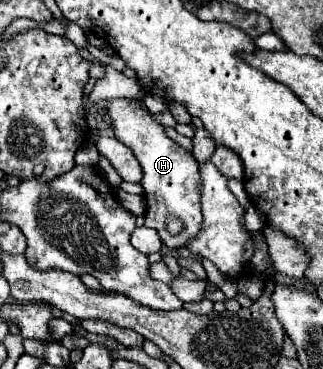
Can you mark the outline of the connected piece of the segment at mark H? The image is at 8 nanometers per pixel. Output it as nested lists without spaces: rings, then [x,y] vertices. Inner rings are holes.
[[[113,99],[107,105],[109,117],[113,121],[115,137],[125,143],[129,149],[133,149],[137,161],[143,167],[143,189],[145,189],[145,201],[147,201],[147,213],[145,213],[145,227],[151,227],[159,233],[161,241],[169,249],[177,249],[187,245],[191,237],[195,237],[201,229],[201,173],[199,163],[195,157],[179,147],[175,141],[171,141],[163,125],[159,125],[153,115],[145,109],[133,103],[131,99]],[[177,217],[183,223],[183,231],[177,235],[171,235],[167,231],[167,219]]]

